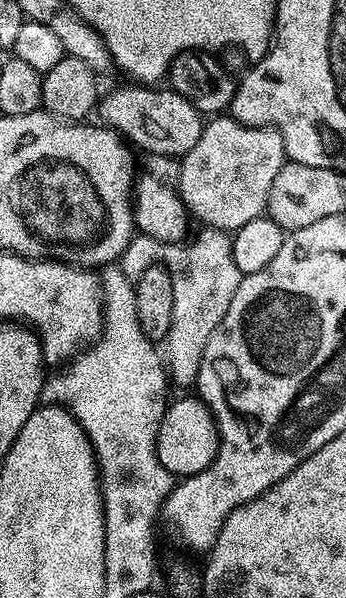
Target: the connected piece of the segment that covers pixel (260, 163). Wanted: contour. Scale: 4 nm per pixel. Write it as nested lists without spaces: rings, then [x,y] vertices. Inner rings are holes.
[[[214,116],[203,125],[200,140],[196,140],[192,152],[182,155],[182,172],[176,182],[176,188],[195,219],[198,217],[202,224],[216,230],[237,232],[244,224],[267,213],[272,182],[276,180],[276,172],[280,172],[286,161],[288,159],[282,134],[273,126],[246,126],[233,116]]]

